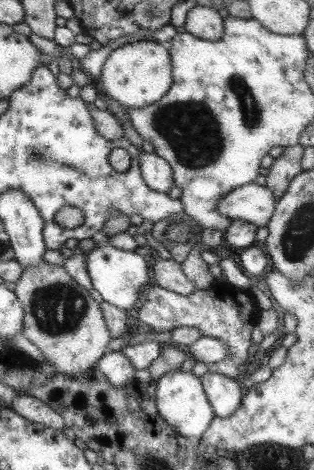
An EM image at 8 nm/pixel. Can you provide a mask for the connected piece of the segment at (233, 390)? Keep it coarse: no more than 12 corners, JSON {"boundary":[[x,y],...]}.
{"boundary":[[210,372],[200,382],[216,417],[240,406],[239,382]]}

